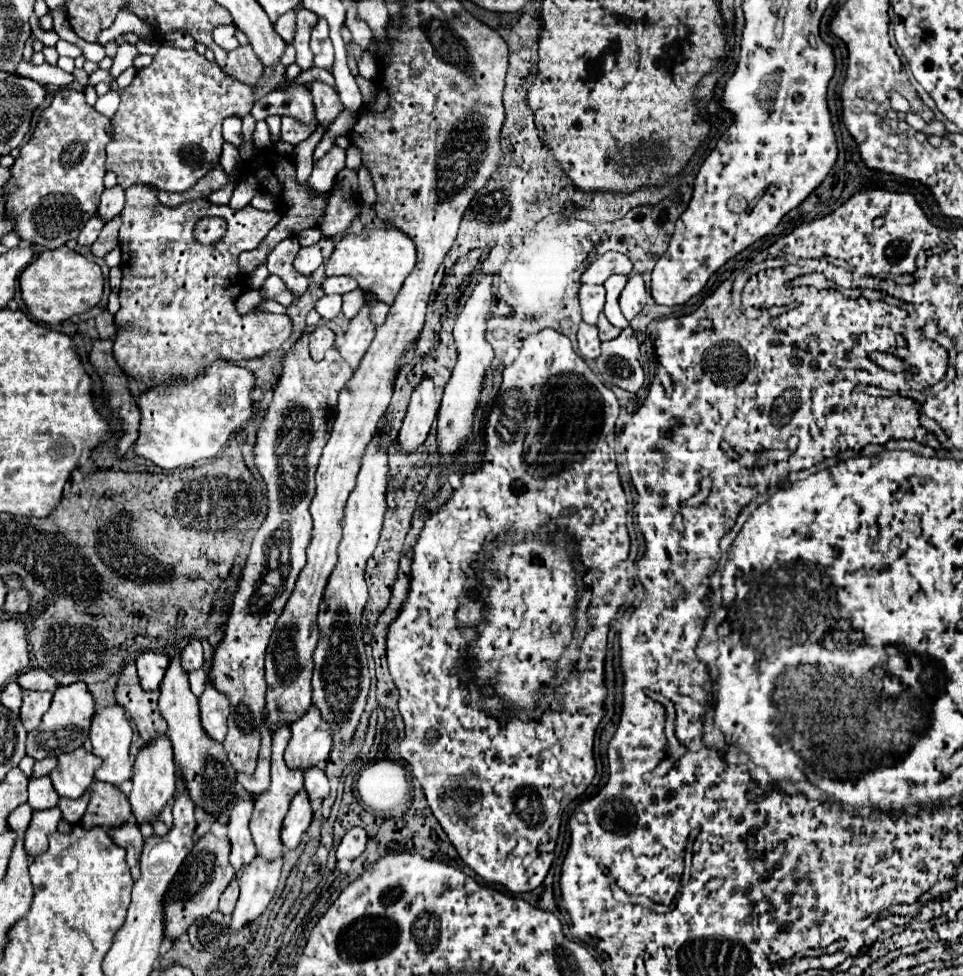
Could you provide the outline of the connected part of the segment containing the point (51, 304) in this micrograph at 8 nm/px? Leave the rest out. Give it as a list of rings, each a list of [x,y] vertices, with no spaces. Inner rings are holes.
[[[66,245],[60,249],[40,253],[38,259],[30,263],[20,275],[22,301],[38,321],[50,325],[62,323],[72,315],[90,311],[102,299],[102,287],[104,287],[104,275],[100,265],[88,261],[84,255],[68,249]]]

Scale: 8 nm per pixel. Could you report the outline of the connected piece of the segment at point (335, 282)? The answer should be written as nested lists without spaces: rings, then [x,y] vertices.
[[[328,277],[324,283],[322,283],[322,289],[324,293],[348,293],[352,289],[356,289],[358,283],[352,279],[352,277]]]

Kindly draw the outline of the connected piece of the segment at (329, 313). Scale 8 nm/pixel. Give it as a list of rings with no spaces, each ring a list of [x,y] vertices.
[[[324,295],[318,303],[316,303],[316,311],[322,315],[322,319],[330,321],[340,313],[342,307],[342,297],[340,295]]]

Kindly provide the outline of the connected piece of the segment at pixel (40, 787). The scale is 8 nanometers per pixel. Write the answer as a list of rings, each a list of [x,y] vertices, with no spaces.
[[[32,777],[28,783],[28,805],[34,811],[44,811],[52,809],[58,805],[58,793],[54,791],[52,783],[48,777]]]

